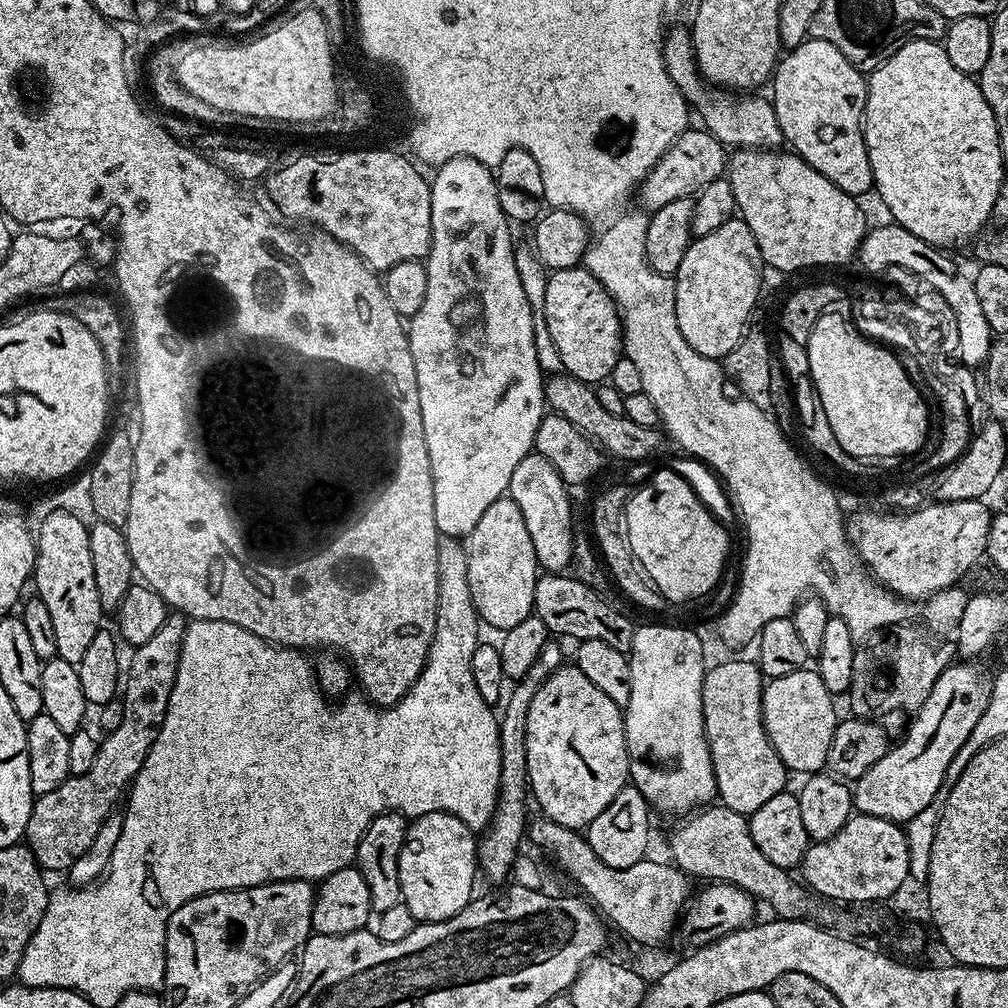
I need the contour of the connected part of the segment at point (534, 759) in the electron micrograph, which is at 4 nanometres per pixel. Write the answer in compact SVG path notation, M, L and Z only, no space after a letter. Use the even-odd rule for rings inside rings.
M561 666L557 672L550 674L550 678L546 678L546 682L542 682L538 694L534 694L534 702L530 702L530 714L526 718L526 762L528 763L530 796L534 804L537 804L544 811L541 813L547 819L558 822L567 828L587 829L588 824L594 822L594 818L598 818L598 814L602 814L602 810L606 810L606 806L610 806L610 802L614 802L616 795L624 789L630 780L628 774L628 747L624 737L624 714L621 705L610 702L608 695L602 694L602 690L598 690L598 686L594 686L594 682L590 682L590 678L586 678L586 674L582 674L580 668Z

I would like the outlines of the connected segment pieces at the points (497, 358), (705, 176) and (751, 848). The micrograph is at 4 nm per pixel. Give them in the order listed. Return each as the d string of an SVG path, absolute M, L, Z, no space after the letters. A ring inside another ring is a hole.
M455 156L435 169L436 177L431 177L430 224L432 226L432 245L428 247L426 267L426 302L422 310L410 317L407 325L408 345L414 358L414 370L418 378L418 398L422 406L422 430L426 434L426 450L430 454L430 470L434 482L434 522L440 536L466 538L478 526L478 518L486 514L486 506L501 499L510 486L510 474L514 466L522 462L533 451L538 422L546 415L544 402L545 373L540 373L540 352L536 349L538 337L534 334L534 324L530 314L530 302L526 302L526 290L522 290L522 278L518 278L516 253L512 244L512 228L508 216L498 204L498 190L493 169L469 156Z
M689 126L684 129L674 143L658 158L655 166L649 170L638 189L639 207L651 214L662 210L669 202L687 196L695 197L710 182L721 179L726 172L726 148L718 138L714 138L700 126Z
M714 804L689 815L672 834L671 859L685 875L705 881L732 884L757 901L768 904L781 920L813 919L818 910L817 897L805 885L790 879L791 873L772 862L754 843L748 819L721 804Z

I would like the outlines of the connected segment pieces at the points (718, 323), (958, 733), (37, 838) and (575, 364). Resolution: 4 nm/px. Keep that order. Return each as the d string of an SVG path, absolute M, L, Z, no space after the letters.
M739 218L727 220L718 230L697 236L689 244L675 274L676 317L682 338L698 354L719 361L728 355L749 327L748 315L760 293L762 261L750 226Z
M953 662L930 690L930 694L915 709L912 725L901 744L893 743L888 752L878 762L870 766L859 780L855 781L852 803L855 811L861 816L886 818L890 822L904 826L908 820L921 813L934 801L935 794L946 778L946 770L962 744L970 737L970 732L982 718L986 706L990 706L993 673L987 672L980 662Z
M169 611L166 622L158 626L150 642L135 645L130 674L122 683L122 701L125 706L122 722L119 723L116 730L107 733L99 741L97 757L94 758L86 774L69 775L68 779L62 782L62 786L58 786L58 790L50 790L50 794L42 794L33 799L30 822L26 826L24 835L28 848L34 854L36 861L40 863L41 869L49 873L50 871L60 872L60 874L67 873L68 868L74 866L74 862L78 862L80 855L90 847L90 842L94 842L98 830L102 830L102 822L106 822L108 815L117 807L116 803L119 800L121 803L122 797L129 791L142 762L146 762L146 754L150 754L150 746L154 746L162 730L162 722L166 718L166 706L170 702L170 690L174 690L176 667L180 661L180 651L188 629L188 621L189 617L184 613Z
M583 266L575 268L557 268L549 275L546 282L546 306L544 307L546 318L546 336L552 339L552 348L560 359L560 364L567 375L581 380L589 386L599 385L611 377L617 360L622 356L622 325L620 312L616 309L616 303L610 298L610 294L604 289L598 280L588 273Z

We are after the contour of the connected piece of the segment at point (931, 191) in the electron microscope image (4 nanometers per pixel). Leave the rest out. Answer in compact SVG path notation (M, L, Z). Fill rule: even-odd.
M934 40L906 42L890 58L886 58L886 62L882 62L871 72L867 77L867 82L868 97L864 107L864 141L866 142L866 154L870 158L875 195L880 195L881 202L888 207L888 212L892 215L889 217L906 230L910 230L910 234L918 234L918 238L930 242L935 248L952 250L955 244L962 244L970 239L991 218L992 211L996 208L996 199L1000 196L1000 187L1004 184L1006 166L1002 162L1000 135L994 118L994 110L990 110L990 102L986 102L979 83L973 77L958 70L950 63L950 57L946 55L943 43Z

